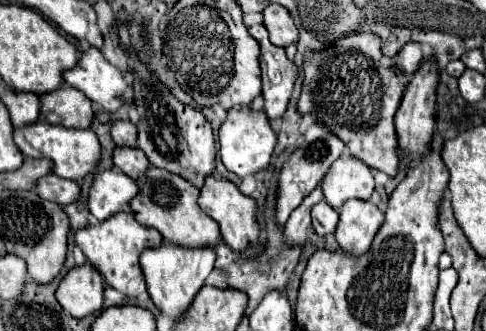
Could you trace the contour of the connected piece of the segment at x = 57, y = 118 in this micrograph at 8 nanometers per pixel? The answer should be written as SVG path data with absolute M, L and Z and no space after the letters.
M68 85L58 87L54 93L44 93L40 97L40 113L50 123L74 129L90 127L94 117L90 99Z

